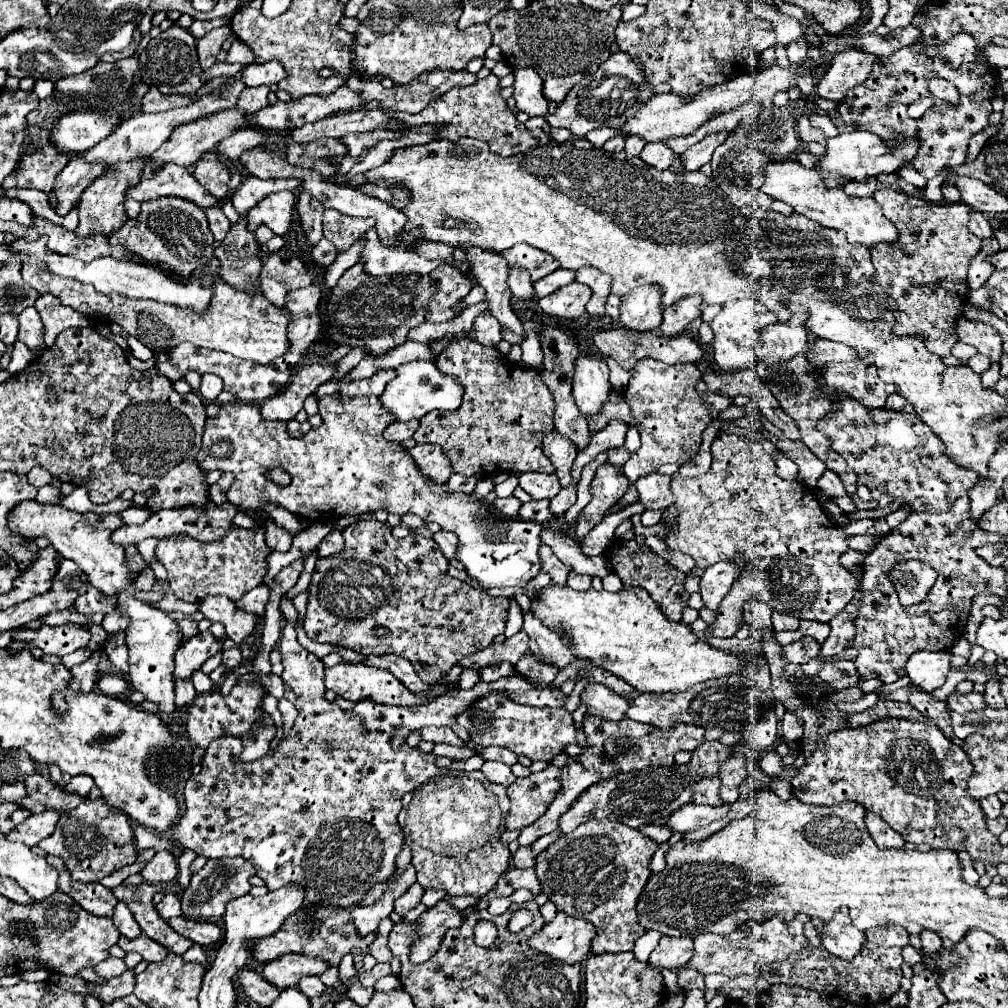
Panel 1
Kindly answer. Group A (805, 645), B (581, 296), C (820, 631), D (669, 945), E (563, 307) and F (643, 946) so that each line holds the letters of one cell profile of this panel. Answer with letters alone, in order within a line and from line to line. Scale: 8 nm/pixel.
A
B E
C
D
F

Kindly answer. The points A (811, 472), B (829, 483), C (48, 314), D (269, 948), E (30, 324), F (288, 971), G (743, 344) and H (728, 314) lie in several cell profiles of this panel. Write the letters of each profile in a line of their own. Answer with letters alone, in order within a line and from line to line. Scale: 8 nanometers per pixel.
A
B
C
D
E
F
G H

